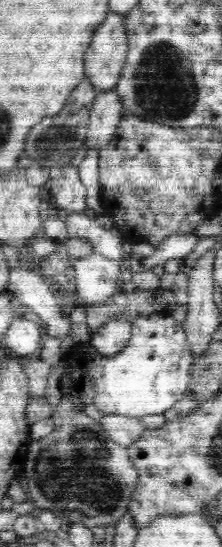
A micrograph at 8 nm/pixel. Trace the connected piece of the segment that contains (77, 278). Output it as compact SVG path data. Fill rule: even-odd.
M95 251L92 255L80 258L78 260L71 259L71 263L73 263L73 267L75 268L72 280L76 285L79 303L83 305L102 304L118 293L120 284L118 277L120 277L121 261L110 260Z

